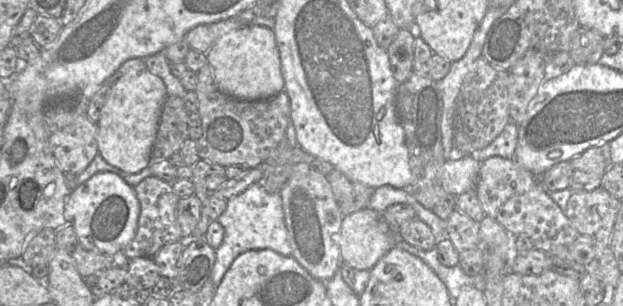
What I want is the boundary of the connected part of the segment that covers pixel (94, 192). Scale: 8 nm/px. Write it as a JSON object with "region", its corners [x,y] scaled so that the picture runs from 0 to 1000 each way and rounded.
{"region":[[[167,559],[125,605],[104,660],[103,709],[120,755],[128,801],[140,820],[185,830],[199,820],[215,781],[225,703],[225,663],[207,605],[191,572]]]}

